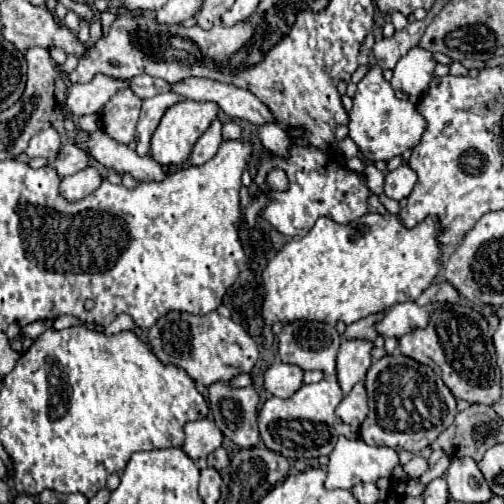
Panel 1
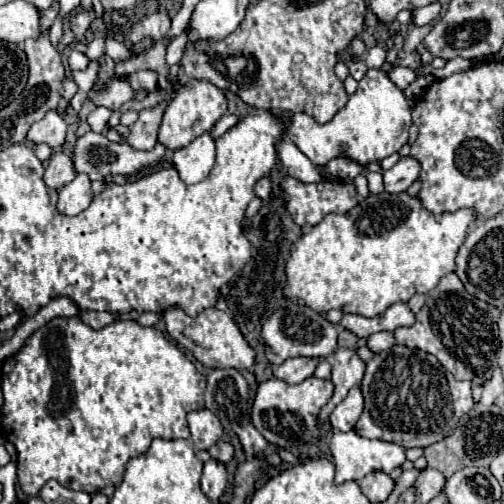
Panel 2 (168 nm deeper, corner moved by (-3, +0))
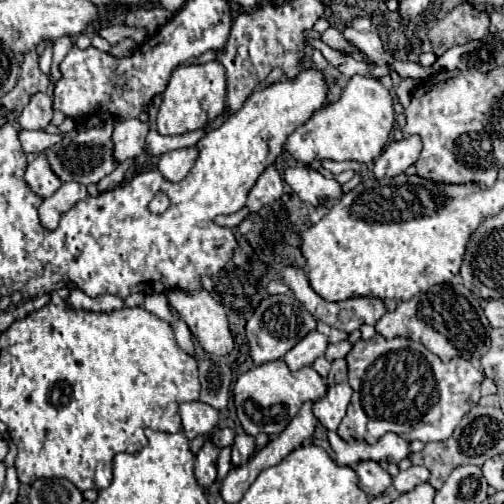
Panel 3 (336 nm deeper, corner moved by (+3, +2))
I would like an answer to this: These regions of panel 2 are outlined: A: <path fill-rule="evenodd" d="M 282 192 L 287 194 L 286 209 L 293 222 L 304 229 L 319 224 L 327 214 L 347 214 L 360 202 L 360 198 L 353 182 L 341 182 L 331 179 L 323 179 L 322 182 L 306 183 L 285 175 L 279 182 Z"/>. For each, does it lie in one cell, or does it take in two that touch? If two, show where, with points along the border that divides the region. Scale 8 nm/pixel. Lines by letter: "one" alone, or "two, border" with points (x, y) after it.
A: one

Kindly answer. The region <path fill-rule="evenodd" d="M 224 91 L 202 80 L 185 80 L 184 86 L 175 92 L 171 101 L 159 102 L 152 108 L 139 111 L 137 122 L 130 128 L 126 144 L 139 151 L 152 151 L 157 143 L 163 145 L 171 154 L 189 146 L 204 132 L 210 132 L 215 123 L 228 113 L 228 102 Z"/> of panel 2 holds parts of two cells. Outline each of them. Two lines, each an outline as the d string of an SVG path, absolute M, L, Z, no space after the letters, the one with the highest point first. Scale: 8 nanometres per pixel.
M185 80L184 86L175 92L171 101L168 102L167 109L163 113L163 118L158 132L158 143L163 145L171 154L176 150L181 150L189 146L195 138L204 132L210 132L215 123L228 113L228 102L224 91L217 86L202 80Z
M163 101L152 108L139 111L138 120L131 126L126 144L135 150L152 151L158 143L158 132L167 105L167 101Z

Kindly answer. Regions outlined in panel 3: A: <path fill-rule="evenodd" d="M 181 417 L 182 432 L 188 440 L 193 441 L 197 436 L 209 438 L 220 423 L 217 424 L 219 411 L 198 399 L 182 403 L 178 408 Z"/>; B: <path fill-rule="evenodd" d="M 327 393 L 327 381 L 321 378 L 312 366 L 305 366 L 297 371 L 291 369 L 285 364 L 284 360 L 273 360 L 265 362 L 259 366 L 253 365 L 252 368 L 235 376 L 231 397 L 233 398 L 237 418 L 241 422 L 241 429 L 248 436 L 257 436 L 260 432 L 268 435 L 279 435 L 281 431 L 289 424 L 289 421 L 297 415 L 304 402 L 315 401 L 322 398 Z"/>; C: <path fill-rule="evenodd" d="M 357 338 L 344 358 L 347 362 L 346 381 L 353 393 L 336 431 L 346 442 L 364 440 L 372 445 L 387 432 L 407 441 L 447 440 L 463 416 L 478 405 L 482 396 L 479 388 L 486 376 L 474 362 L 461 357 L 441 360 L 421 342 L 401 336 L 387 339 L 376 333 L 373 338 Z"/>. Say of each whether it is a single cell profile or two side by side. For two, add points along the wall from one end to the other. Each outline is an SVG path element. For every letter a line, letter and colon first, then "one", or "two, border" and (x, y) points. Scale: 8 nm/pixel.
A: one
B: one
C: one

